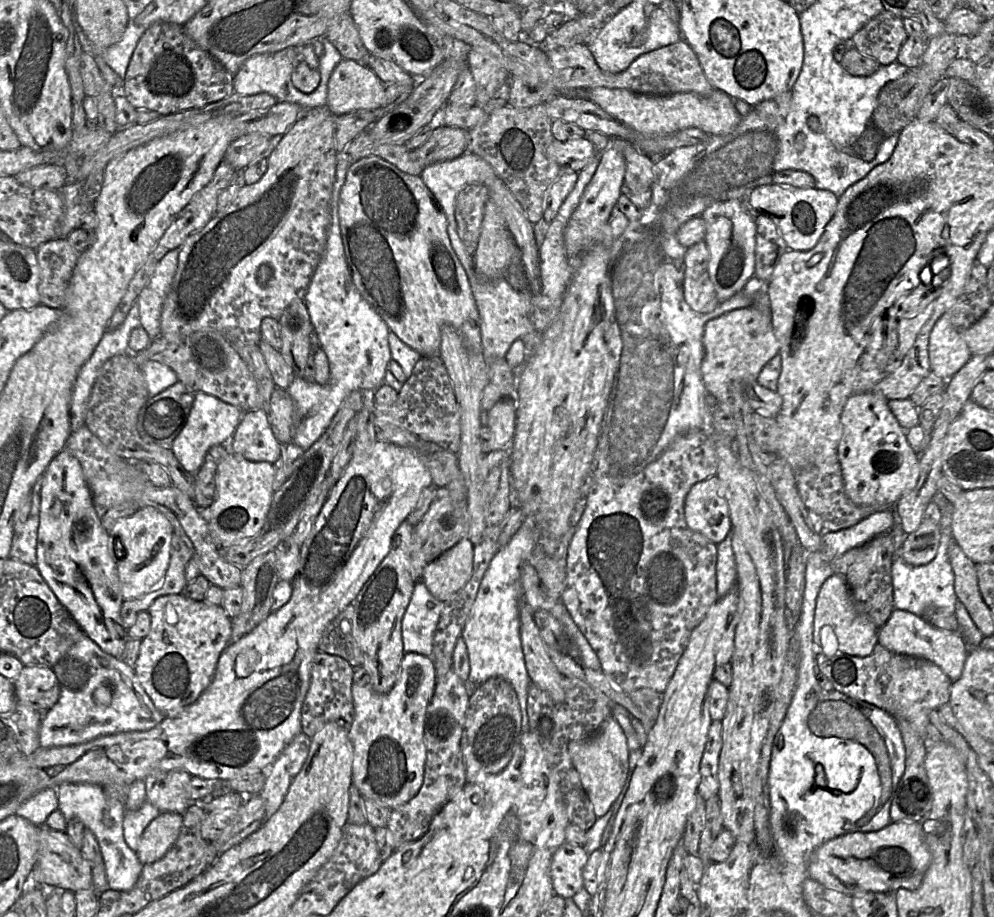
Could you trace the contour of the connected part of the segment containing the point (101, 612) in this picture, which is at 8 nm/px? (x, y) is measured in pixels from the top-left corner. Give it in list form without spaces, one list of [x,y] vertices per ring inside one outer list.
[[[62,449],[49,463],[42,476],[35,567],[84,634],[105,653],[123,659],[125,644],[129,638],[120,616],[123,598],[116,569],[118,548],[113,546],[113,552],[112,559],[109,535],[95,512],[82,468],[74,456]]]

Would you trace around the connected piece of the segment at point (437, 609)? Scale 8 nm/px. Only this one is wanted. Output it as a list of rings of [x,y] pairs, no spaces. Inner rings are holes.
[[[415,583],[413,594],[402,619],[402,640],[405,653],[414,652],[432,657],[433,635],[444,608],[426,585]]]

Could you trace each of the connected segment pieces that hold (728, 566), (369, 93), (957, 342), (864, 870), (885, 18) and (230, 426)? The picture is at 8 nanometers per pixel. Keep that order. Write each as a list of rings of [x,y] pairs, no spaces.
[[[730,533],[726,539],[717,544],[716,578],[719,598],[724,597],[737,586],[737,570]]]
[[[343,59],[328,82],[327,107],[335,116],[386,105],[386,84],[365,64]]]
[[[945,313],[935,323],[929,337],[931,372],[944,379],[953,377],[972,354]]]
[[[896,822],[873,832],[852,832],[833,838],[819,846],[812,854],[808,873],[826,888],[851,897],[867,892],[894,893],[900,888],[917,889],[931,863],[931,853],[917,823]]]
[[[883,11],[853,36],[856,49],[881,65],[897,61],[901,46],[909,37],[903,18]]]
[[[196,392],[188,421],[170,447],[183,468],[195,474],[204,464],[212,447],[223,445],[231,450],[232,436],[242,415],[243,411],[238,407],[213,395]]]

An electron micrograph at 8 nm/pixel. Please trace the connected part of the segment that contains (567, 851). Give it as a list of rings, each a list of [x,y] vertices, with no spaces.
[[[565,841],[553,854],[550,877],[556,895],[572,898],[583,887],[583,870],[589,858],[584,847]]]

